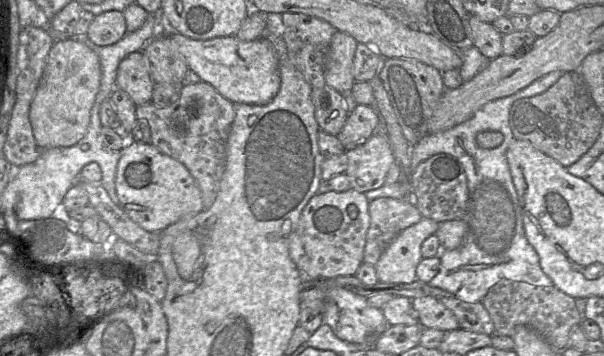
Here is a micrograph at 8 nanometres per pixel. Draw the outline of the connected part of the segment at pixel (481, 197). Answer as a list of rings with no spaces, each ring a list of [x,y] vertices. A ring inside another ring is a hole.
[[[552,71],[533,81],[516,93],[490,101],[459,125],[445,131],[429,134],[411,148],[411,171],[422,161],[439,153],[455,157],[462,165],[467,178],[467,207],[463,220],[467,225],[463,243],[454,250],[441,250],[440,268],[428,283],[432,287],[452,293],[459,300],[481,302],[489,289],[502,279],[523,281],[535,286],[551,287],[552,280],[540,267],[536,250],[529,243],[523,226],[522,208],[512,181],[507,162],[507,150],[515,139],[509,124],[512,104],[522,98],[545,92],[563,75]],[[482,131],[503,134],[502,143],[492,149],[480,148],[476,136]]]

